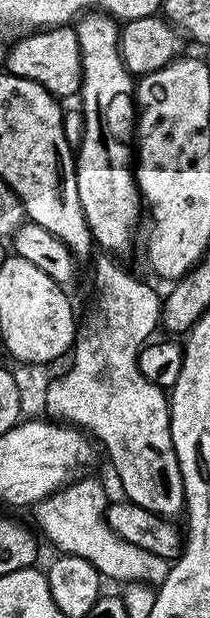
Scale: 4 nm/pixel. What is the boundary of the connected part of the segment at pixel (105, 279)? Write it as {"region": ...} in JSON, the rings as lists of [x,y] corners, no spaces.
{"region":[[[101,255],[95,263],[95,295],[89,311],[78,322],[69,369],[53,380],[45,391],[45,413],[56,422],[88,431],[97,443],[102,443],[128,502],[171,519],[184,510],[186,503],[184,479],[173,447],[170,400],[164,388],[153,385],[139,367],[140,349],[160,326],[163,299],[149,284],[127,273],[110,259],[110,256]]]}

